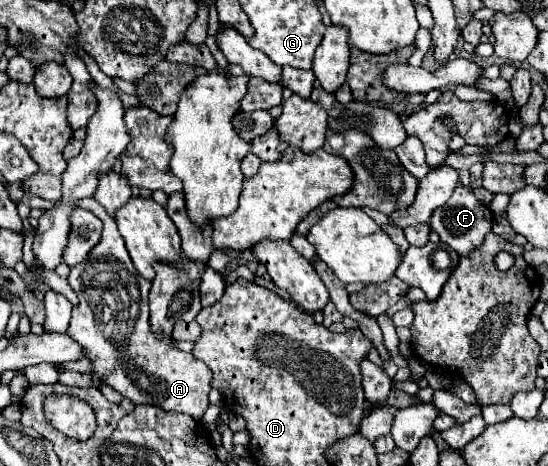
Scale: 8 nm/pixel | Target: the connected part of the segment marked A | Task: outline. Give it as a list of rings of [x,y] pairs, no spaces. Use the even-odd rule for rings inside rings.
[[[83,198],[75,204],[101,218],[103,234],[97,248],[83,262],[71,266],[67,276],[79,298],[79,304],[73,306],[67,334],[81,346],[83,356],[91,362],[91,374],[99,376],[101,384],[111,386],[133,404],[153,404],[167,412],[183,412],[201,420],[209,406],[209,368],[193,354],[179,350],[173,338],[151,332],[147,300],[151,282],[135,270],[115,220],[95,198]]]

